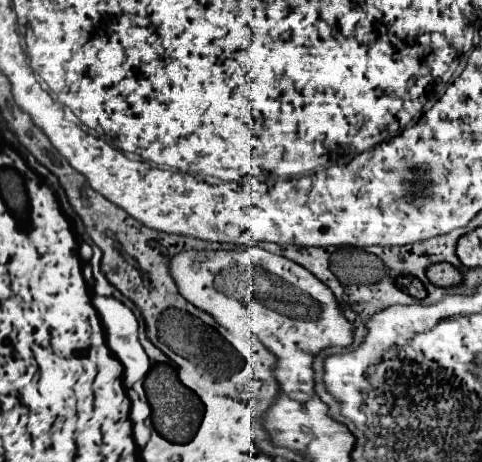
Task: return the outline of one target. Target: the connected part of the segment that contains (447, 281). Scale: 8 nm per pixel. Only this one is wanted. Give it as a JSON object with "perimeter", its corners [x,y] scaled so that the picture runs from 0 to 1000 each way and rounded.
{"perimeter":[[[902,569],[886,578],[886,604],[907,621],[952,617],[956,591],[936,569]]]}

